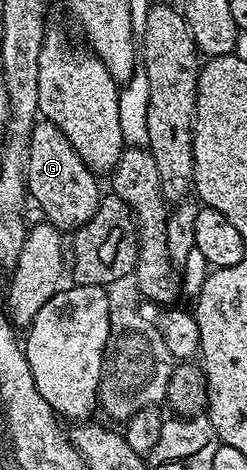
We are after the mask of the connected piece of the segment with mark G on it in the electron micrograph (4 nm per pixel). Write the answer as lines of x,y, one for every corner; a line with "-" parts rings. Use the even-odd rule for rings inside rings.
41,119
32,128
29,138
29,162
27,164
27,195
38,204
47,223
59,228
61,233
68,234
80,228
94,214
100,205
102,189
97,173
92,172
78,158
74,146
70,146
70,138
62,134
53,123

